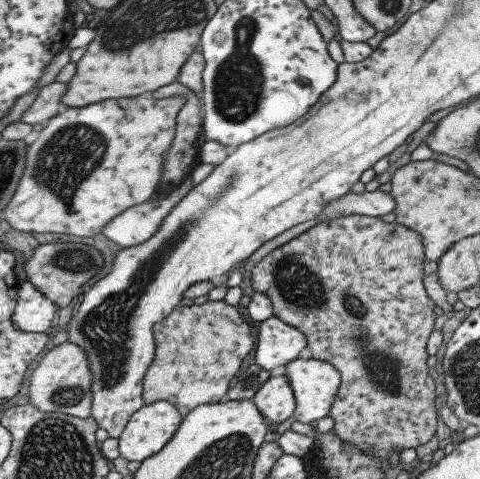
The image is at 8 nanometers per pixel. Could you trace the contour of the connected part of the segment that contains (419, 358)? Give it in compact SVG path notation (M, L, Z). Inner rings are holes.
M361 214L344 215L322 221L312 225L308 230L296 235L288 242L281 244L268 254L265 254L250 269L250 286L253 292L261 292L267 294L270 299L272 314L278 320L285 322L288 326L293 326L299 330L306 339L306 348L310 350L310 356L313 359L320 359L329 362L339 372L340 382L336 397L328 410L328 417L334 421L332 432L336 438L344 439L356 445L358 452L366 454L366 456L374 456L383 463L390 458L390 454L399 454L405 449L416 448L420 444L428 442L436 431L436 409L434 407L434 383L430 375L428 375L428 367L426 366L426 340L429 332L432 332L434 322L434 302L426 295L423 278L423 246L421 236L413 230L396 223L384 223L380 217L362 216Z

